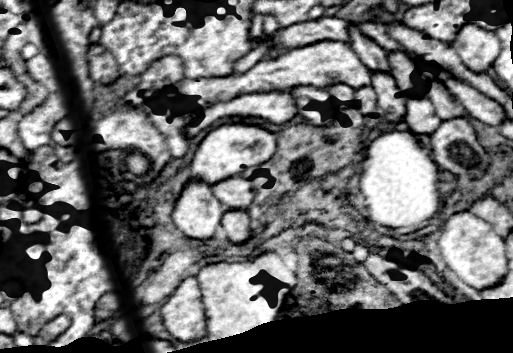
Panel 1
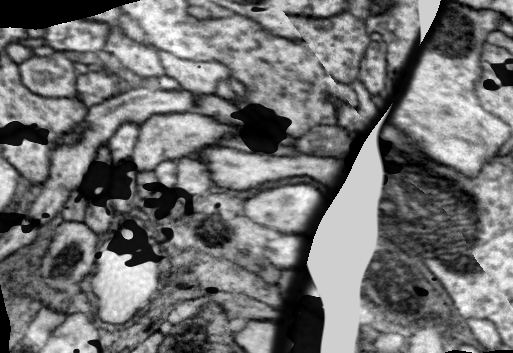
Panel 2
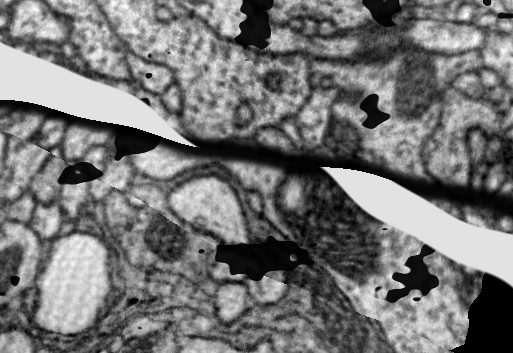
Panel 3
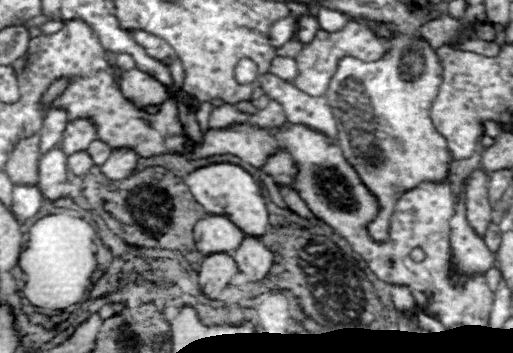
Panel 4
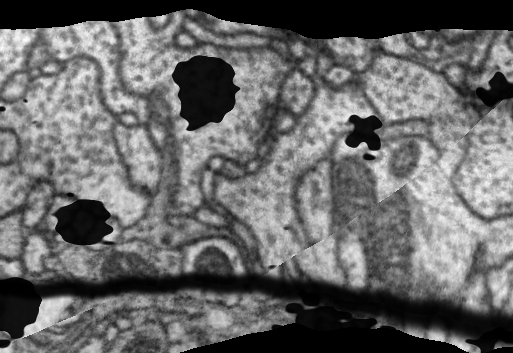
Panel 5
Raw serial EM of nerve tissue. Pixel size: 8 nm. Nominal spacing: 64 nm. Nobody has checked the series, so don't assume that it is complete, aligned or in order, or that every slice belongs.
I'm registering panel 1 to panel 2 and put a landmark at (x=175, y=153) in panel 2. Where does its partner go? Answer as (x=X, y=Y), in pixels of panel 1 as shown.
(x=330, y=82)

